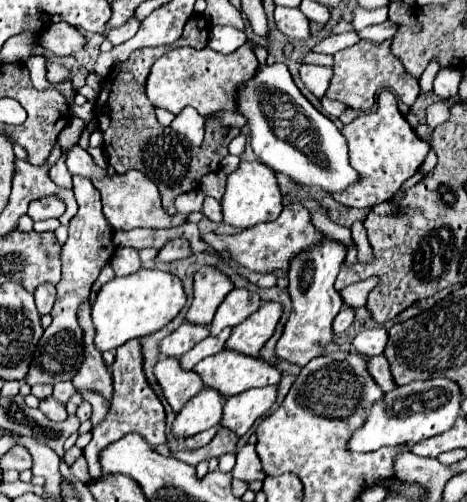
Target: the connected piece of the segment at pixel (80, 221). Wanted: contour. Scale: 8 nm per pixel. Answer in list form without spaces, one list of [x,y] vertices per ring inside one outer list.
[[[72,176],[72,190],[78,200],[78,214],[70,220],[70,232],[68,240],[62,246],[61,259],[61,280],[58,282],[58,298],[54,302],[54,308],[50,312],[52,324],[44,330],[36,354],[30,362],[30,370],[24,378],[26,384],[56,384],[70,380],[84,358],[84,344],[82,344],[82,330],[78,326],[78,306],[90,296],[90,288],[96,282],[102,266],[112,258],[116,246],[112,242],[112,228],[106,222],[100,206],[100,192],[94,188],[94,184],[84,176]]]

